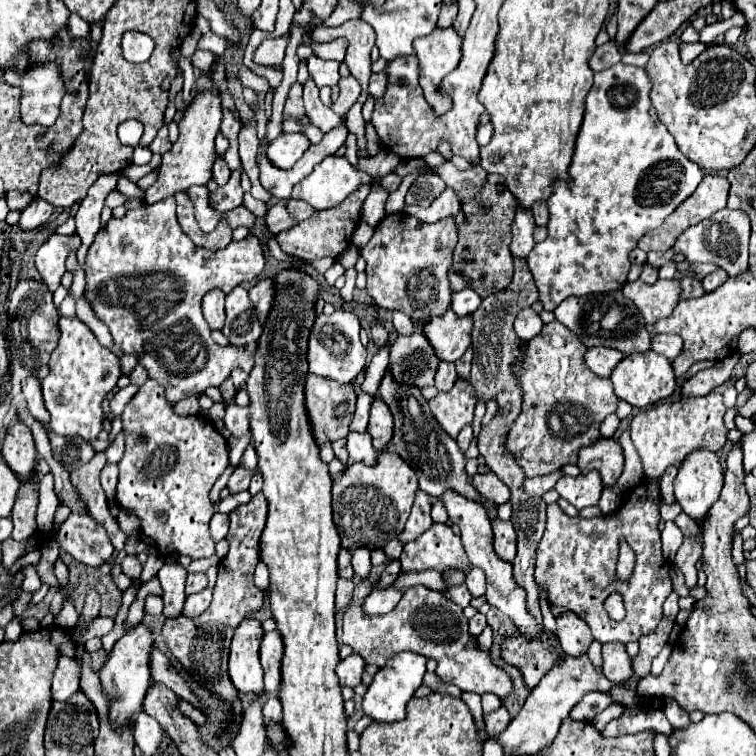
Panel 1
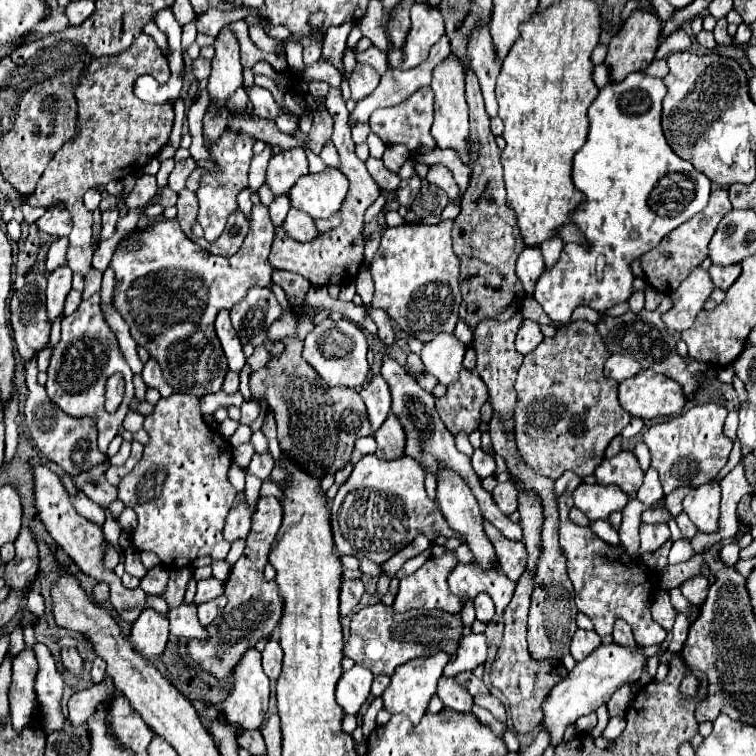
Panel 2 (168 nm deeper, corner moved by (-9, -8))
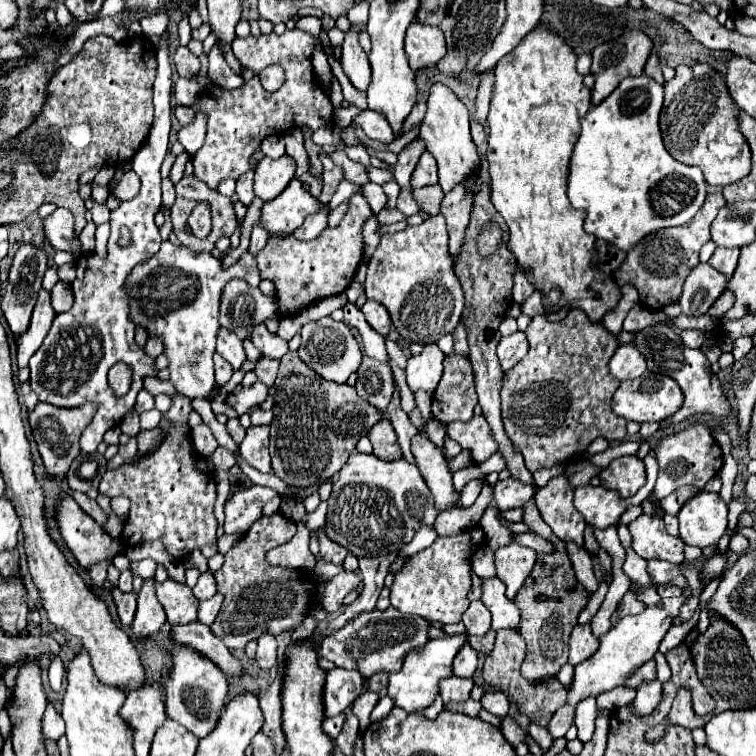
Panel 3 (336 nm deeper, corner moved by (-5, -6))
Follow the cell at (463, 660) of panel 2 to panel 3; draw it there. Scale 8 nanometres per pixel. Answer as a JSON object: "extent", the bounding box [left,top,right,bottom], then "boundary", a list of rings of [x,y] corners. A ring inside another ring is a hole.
{"extent":[453,644,477,678],"boundary":[[[465,644],[459,652],[459,656],[455,656],[455,662],[453,662],[453,674],[459,676],[459,678],[471,678],[475,674],[475,668],[477,668],[477,656],[475,656],[475,650]]]}

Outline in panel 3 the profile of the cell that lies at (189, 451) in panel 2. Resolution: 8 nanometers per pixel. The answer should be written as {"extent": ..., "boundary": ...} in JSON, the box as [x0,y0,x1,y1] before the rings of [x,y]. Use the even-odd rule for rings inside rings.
{"extent":[99,396,217,560],"boundary":[[[175,396],[171,410],[163,414],[159,424],[165,432],[161,446],[143,456],[137,464],[123,464],[115,470],[107,470],[99,484],[99,492],[107,496],[127,496],[131,500],[131,510],[121,534],[121,540],[127,546],[135,546],[145,540],[159,540],[177,560],[183,560],[193,548],[215,542],[217,532],[217,520],[213,516],[217,484],[213,474],[195,470],[197,458],[191,454],[191,436],[187,426],[189,412],[191,400]]]}

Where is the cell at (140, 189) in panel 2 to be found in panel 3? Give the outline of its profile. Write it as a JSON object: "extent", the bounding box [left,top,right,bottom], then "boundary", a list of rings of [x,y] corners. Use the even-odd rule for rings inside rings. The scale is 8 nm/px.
{"extent":[113,172,139,200],"boundary":[[[125,172],[123,178],[117,182],[113,194],[119,200],[131,200],[131,196],[135,196],[135,192],[139,192],[139,176],[135,172]]]}

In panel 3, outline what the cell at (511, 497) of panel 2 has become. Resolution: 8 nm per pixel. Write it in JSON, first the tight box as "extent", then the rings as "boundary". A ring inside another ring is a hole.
{"extent":[493,478,535,510],"boundary":[[[507,478],[507,480],[499,480],[495,490],[493,490],[493,498],[499,504],[499,510],[509,510],[509,508],[521,508],[525,502],[529,502],[535,494],[533,484],[525,484],[521,480],[515,478]]]}

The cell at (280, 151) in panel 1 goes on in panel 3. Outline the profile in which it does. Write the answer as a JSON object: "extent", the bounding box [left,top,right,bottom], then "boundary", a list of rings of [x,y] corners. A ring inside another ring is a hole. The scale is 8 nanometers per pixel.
{"extent":[255,156,295,202],"boundary":[[[281,156],[277,160],[263,158],[255,170],[255,196],[263,202],[277,198],[295,174],[295,160],[291,156]]]}

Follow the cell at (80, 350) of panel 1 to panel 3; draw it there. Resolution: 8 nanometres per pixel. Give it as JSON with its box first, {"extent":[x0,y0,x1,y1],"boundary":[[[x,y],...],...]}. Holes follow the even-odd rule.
{"extent":[29,34,173,452],"boundary":[[[167,34],[161,36],[155,56],[157,56],[157,76],[153,86],[155,118],[153,118],[147,144],[133,158],[133,170],[141,178],[141,190],[133,200],[121,202],[119,208],[111,212],[111,236],[107,242],[107,256],[101,258],[95,252],[89,252],[75,262],[77,278],[71,282],[75,302],[71,310],[55,316],[53,326],[49,334],[45,336],[41,348],[29,360],[29,370],[31,370],[29,384],[33,392],[39,396],[39,402],[49,402],[61,408],[73,408],[85,402],[97,404],[95,418],[89,422],[89,426],[83,430],[79,438],[83,452],[95,452],[99,442],[103,440],[103,434],[109,428],[117,426],[123,420],[123,416],[135,406],[135,398],[139,390],[143,388],[143,378],[159,374],[159,370],[155,368],[155,358],[147,356],[145,350],[135,344],[135,338],[133,338],[135,324],[129,318],[129,300],[125,290],[125,280],[131,274],[131,270],[137,264],[153,258],[159,252],[163,242],[159,236],[159,228],[153,222],[153,216],[161,208],[159,168],[167,154],[167,146],[169,146],[167,142],[169,142],[169,130],[171,130],[169,98],[173,88],[173,78],[171,78],[173,72],[171,72],[171,62],[167,54]],[[121,226],[127,226],[131,230],[133,244],[129,248],[117,246]],[[115,362],[127,362],[133,368],[133,384],[125,396],[115,396],[109,384],[97,386],[97,382],[107,382],[107,372]]]}

